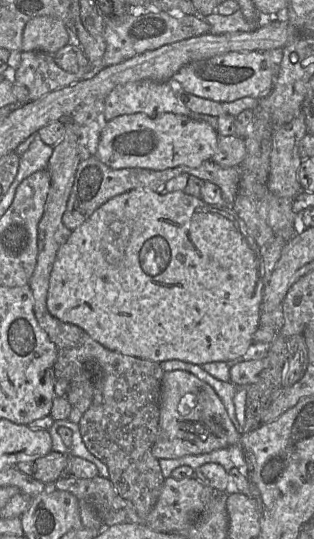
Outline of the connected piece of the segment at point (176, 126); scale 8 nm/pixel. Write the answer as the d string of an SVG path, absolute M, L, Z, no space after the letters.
M121 115L106 123L95 156L112 169L143 168L161 171L177 166L194 168L212 158L217 149L218 138L219 134L210 124L184 115Z

